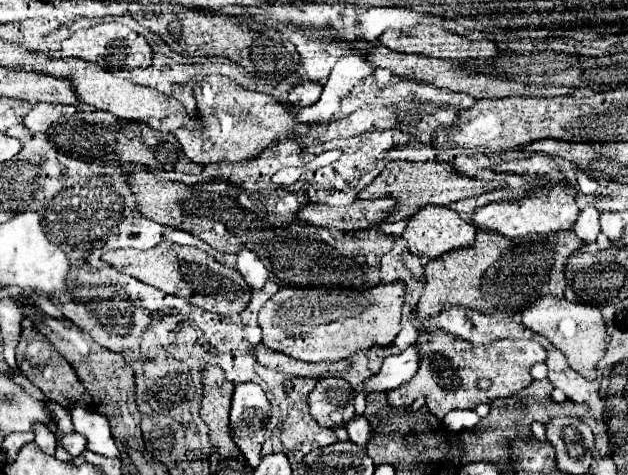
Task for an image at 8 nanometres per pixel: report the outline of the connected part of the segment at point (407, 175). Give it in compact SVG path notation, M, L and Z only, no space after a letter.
M396 160L388 162L384 170L358 194L360 200L376 200L376 198L392 198L396 200L394 210L386 218L386 222L398 222L406 220L418 208L426 204L436 204L436 206L450 206L456 200L468 198L468 196L478 196L482 192L492 190L492 184L478 182L474 178L458 174L450 164L440 164L440 162L406 162L406 160Z

